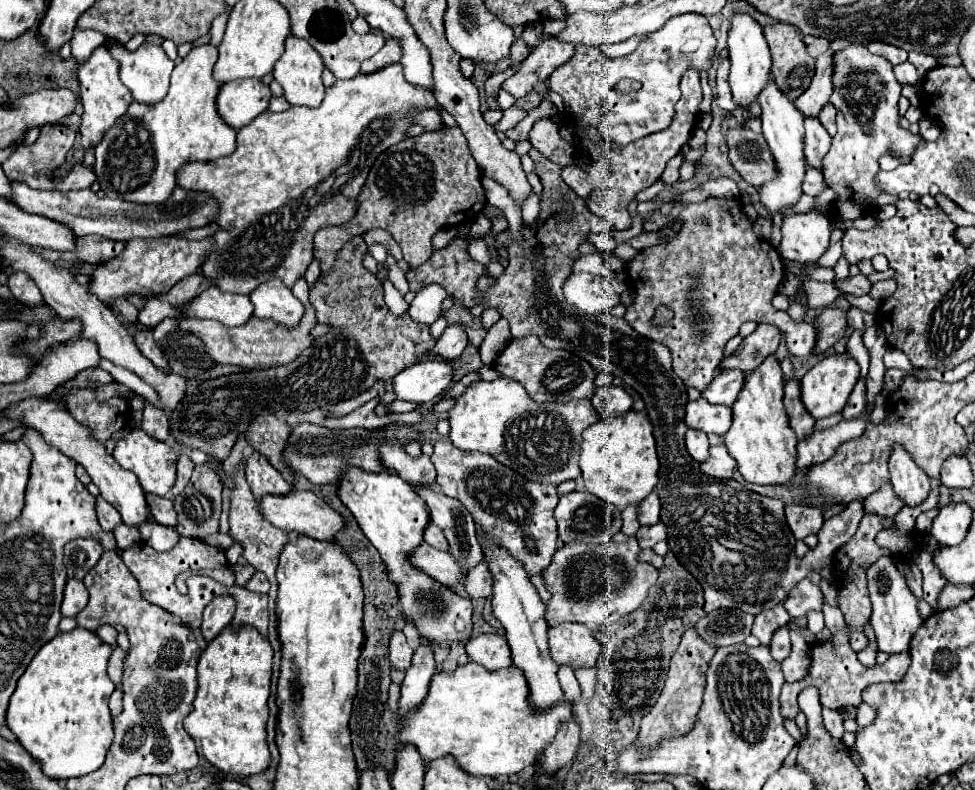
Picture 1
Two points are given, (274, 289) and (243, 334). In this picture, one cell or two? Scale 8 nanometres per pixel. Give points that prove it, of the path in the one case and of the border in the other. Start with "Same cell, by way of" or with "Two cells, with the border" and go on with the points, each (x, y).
Two cells, with the border (253, 316), (263, 320), (272, 320), (274, 321), (274, 323), (284, 325), (284, 327), (287, 327), (288, 329), (293, 329), (294, 327), (297, 327)

